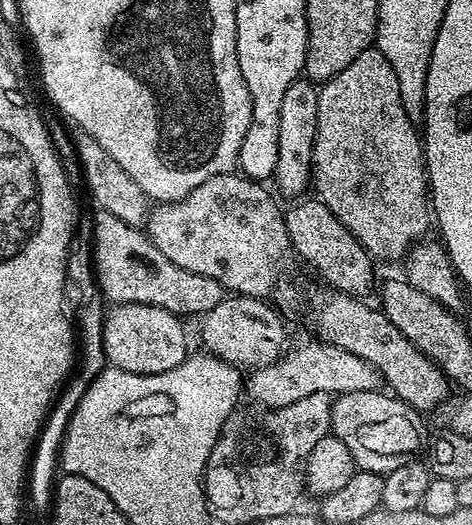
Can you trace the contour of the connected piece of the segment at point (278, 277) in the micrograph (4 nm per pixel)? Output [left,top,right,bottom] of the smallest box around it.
[145,174,453,414]

